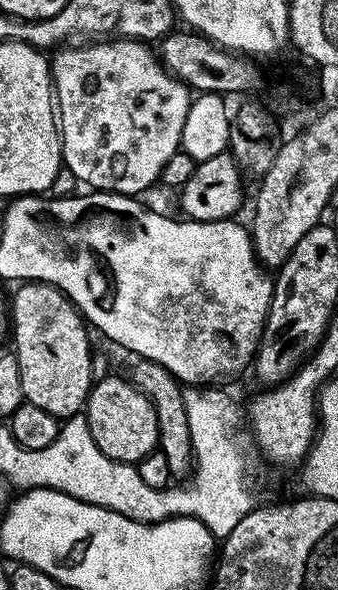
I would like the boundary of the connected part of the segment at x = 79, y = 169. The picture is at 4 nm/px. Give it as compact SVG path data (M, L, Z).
M106 38L101 42L86 42L83 48L70 48L62 46L53 53L50 60L50 75L54 85L54 98L56 101L56 115L58 127L62 134L62 163L65 168L72 170L72 174L78 182L81 182L87 189L99 192L118 192L122 196L137 197L138 193L148 187L159 183L164 162L172 158L172 154L180 151L180 130L184 130L184 118L188 118L188 106L192 99L191 89L181 84L170 71L162 65L158 59L155 49L149 43L140 40L124 40L121 38Z

